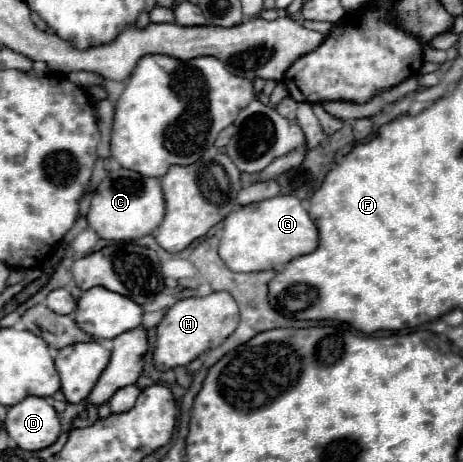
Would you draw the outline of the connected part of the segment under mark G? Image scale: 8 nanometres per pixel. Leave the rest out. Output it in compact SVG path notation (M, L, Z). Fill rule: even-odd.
M275 196L229 214L223 226L219 256L233 272L257 272L281 268L289 260L317 248L317 226L295 196Z

